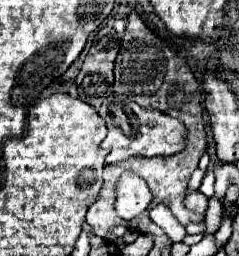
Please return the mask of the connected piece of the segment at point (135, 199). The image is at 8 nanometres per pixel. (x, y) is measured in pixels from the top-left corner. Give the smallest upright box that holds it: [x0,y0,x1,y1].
[117,172,151,218]

